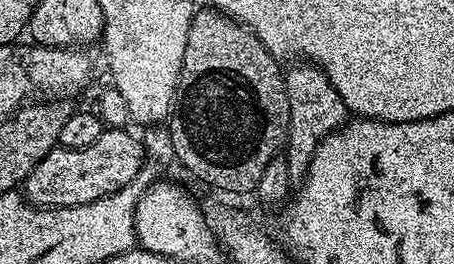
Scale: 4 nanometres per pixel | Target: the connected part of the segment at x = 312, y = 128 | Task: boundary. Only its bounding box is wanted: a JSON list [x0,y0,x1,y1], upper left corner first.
[284,64,348,184]

